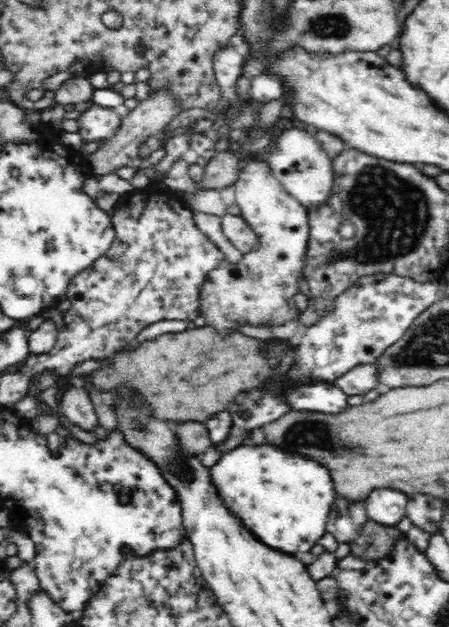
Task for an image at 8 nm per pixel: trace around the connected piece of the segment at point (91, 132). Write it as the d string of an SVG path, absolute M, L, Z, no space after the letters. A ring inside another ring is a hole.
M94 104L80 113L76 120L79 135L85 142L106 140L113 135L121 121L115 110Z

